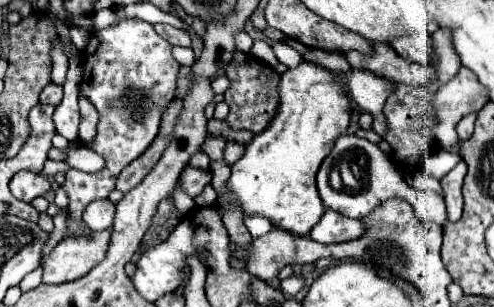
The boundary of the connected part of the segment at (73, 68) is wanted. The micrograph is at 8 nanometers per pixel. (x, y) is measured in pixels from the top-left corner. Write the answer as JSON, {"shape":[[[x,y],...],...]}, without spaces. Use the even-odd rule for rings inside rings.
{"shape":[[[78,55],[70,57],[70,69],[68,77],[64,83],[64,99],[56,107],[52,119],[56,125],[56,133],[62,135],[68,141],[78,139],[78,123],[80,123],[80,113],[78,113],[78,83],[82,79],[82,67]]]}

